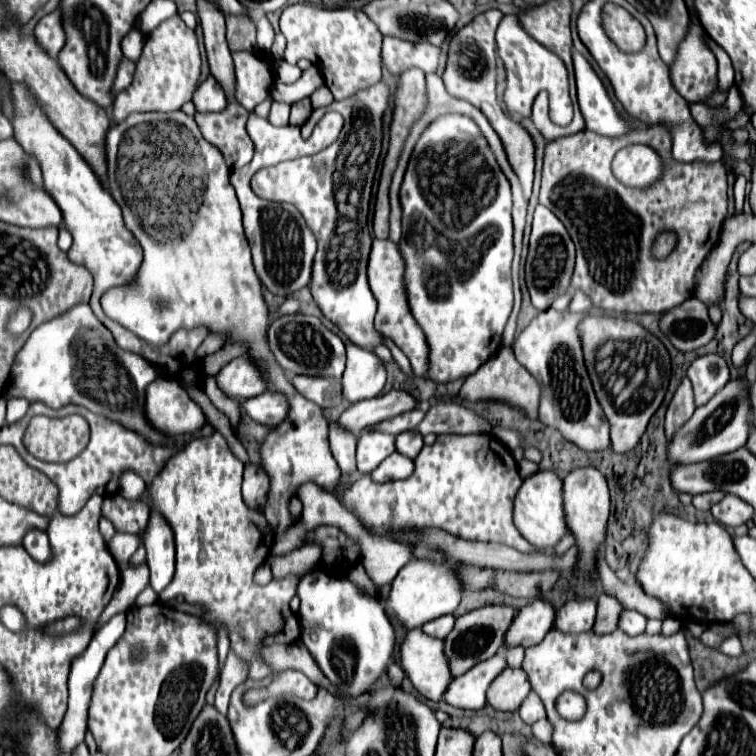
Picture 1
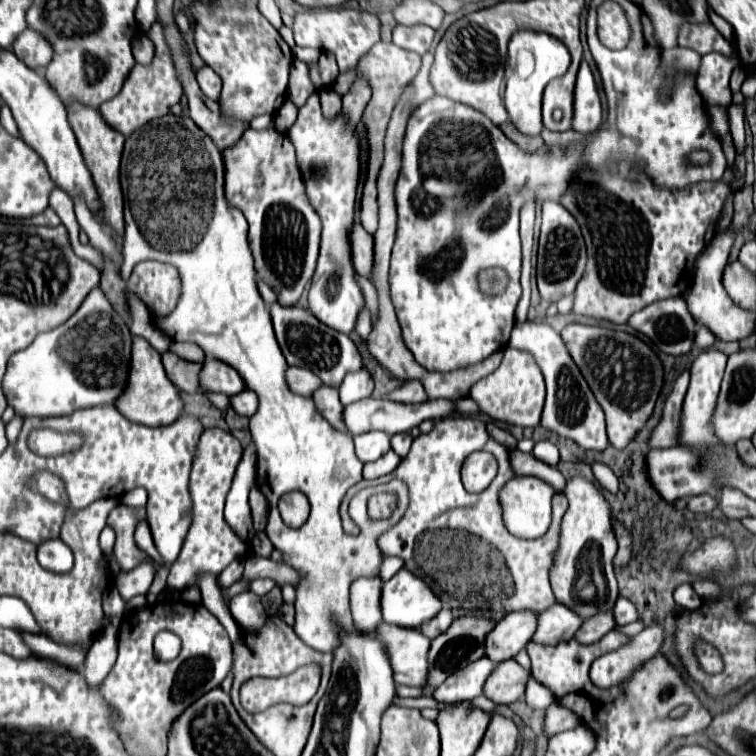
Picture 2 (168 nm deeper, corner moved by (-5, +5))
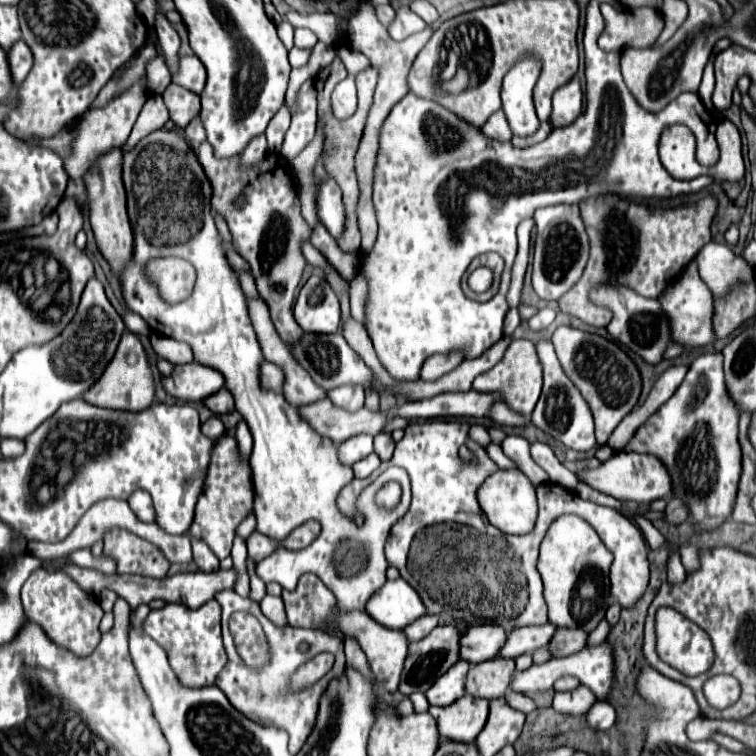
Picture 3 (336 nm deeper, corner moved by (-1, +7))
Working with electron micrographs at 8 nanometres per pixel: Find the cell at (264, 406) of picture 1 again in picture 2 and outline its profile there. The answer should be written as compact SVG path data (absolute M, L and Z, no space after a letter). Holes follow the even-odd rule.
M246 389L246 391L242 391L242 393L238 393L238 395L234 395L234 397L230 399L230 407L232 407L238 415L250 417L250 415L254 415L254 409L258 407L258 399L256 399L254 391Z

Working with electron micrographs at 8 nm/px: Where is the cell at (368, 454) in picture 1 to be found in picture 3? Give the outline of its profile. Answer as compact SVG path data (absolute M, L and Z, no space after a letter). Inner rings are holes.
M362 433L362 435L354 435L350 439L346 439L340 447L338 447L338 453L340 453L340 461L344 465L354 465L356 461L368 457L370 453L374 451L374 437Z

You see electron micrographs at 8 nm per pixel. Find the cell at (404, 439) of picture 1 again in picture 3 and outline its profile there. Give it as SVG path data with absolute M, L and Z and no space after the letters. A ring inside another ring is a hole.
M380 433L380 435L374 437L374 451L378 453L378 457L382 461L388 461L392 457L394 447L396 447L396 443L394 443L394 439L392 439L390 433Z

